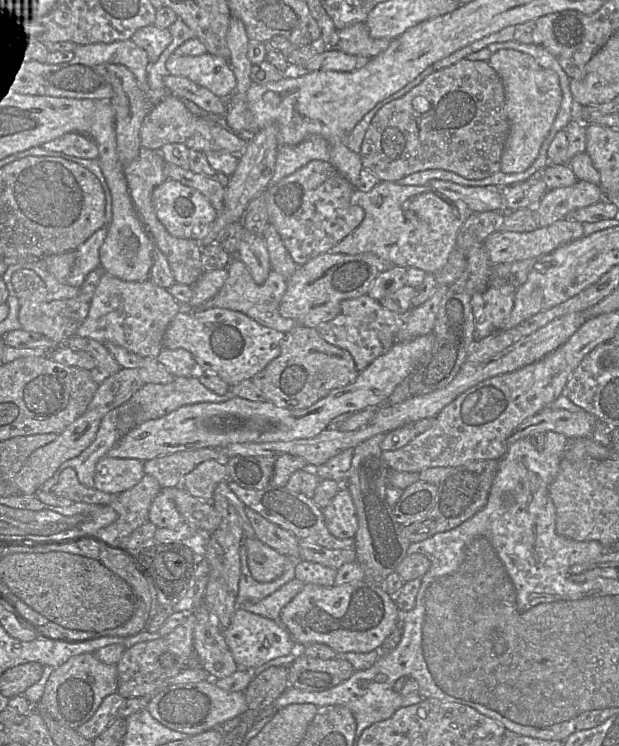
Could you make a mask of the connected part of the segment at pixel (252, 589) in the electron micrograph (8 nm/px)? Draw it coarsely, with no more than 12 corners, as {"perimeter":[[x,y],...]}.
{"perimeter":[[240,549],[238,607],[258,602],[296,578],[298,561],[289,559],[276,580],[258,582],[249,569],[247,550]]}

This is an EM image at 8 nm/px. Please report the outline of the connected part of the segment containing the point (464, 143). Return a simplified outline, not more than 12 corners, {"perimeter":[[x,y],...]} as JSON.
{"perimeter":[[462,59],[384,105],[360,157],[381,182],[500,171],[505,88]]}

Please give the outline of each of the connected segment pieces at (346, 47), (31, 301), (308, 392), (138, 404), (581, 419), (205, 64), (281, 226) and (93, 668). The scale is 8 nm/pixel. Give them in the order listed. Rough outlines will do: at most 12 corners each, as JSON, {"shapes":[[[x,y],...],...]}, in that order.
{"shapes":[[[365,23],[338,31],[336,49],[373,58],[392,40],[373,39]],[[101,267],[76,297],[48,301],[30,269],[15,271],[21,329],[64,345],[86,319]],[[296,325],[251,379],[279,407],[308,408],[359,374],[351,354]],[[196,375],[147,383],[130,399],[136,425],[184,405],[224,402]],[[547,407],[522,422],[508,443],[556,432],[592,437],[599,421],[586,411]],[[210,53],[170,55],[170,75],[222,99],[237,85],[229,61]],[[314,160],[265,190],[301,266],[365,218],[355,187]],[[94,653],[55,668],[34,710],[77,729],[116,693]]]}

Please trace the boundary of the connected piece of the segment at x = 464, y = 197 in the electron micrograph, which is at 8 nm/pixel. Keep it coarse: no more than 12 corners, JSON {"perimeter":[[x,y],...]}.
{"perimeter":[[431,180],[428,185],[471,212],[503,211],[501,188]]}

